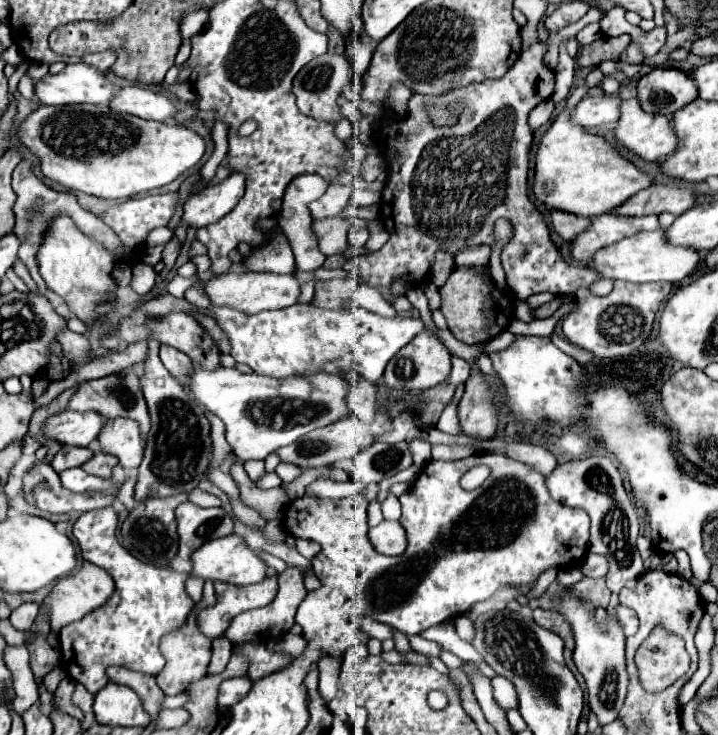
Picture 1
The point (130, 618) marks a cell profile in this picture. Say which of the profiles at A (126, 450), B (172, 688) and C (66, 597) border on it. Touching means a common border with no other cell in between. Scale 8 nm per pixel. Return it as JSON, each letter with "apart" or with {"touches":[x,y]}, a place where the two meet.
{"A":"apart","B":{"touches":[164,635]},"C":{"touches":[103,602]}}

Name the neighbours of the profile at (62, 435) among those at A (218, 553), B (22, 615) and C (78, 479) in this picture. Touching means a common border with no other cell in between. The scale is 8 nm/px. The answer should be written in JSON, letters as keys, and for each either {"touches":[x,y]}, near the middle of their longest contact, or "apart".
{"A":"apart","B":"apart","C":"apart"}

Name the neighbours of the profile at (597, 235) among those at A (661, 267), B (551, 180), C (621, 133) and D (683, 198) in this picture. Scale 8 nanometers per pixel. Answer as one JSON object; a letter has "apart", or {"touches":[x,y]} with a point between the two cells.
{"A":{"touches":[636,233]},"B":{"touches":[601,214]},"C":"apart","D":{"touches":[634,216]}}

